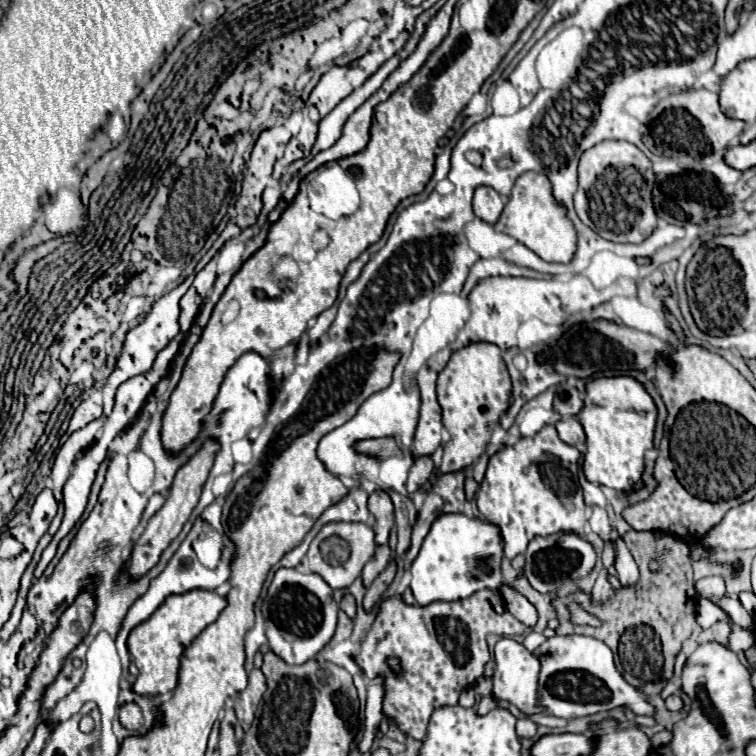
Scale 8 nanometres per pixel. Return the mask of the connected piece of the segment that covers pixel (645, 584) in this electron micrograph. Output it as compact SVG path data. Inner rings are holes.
M628 530L624 536L626 546L630 548L638 568L640 568L640 580L632 586L622 586L614 592L614 596L606 602L594 602L590 594L586 592L574 592L570 596L564 598L556 598L554 600L554 612L558 616L560 626L556 628L556 634L584 634L584 636L594 636L598 640L602 640L608 648L612 648L612 652L616 652L618 640L622 636L622 632L626 630L626 626L632 624L646 624L652 626L654 632L660 636L662 640L662 654L666 660L666 668L664 668L664 678L672 678L672 668L668 666L676 654L682 648L682 642L698 628L696 622L696 600L698 594L694 590L694 578L692 578L692 562L688 558L688 546L682 540L674 540L672 536L662 536L656 538L652 532L636 532L636 530ZM656 560L660 564L658 572L650 570L650 562ZM570 602L580 602L588 612L592 612L594 616L604 620L604 626L600 628L592 628L592 626L574 626L570 624L570 614L568 614L568 604Z

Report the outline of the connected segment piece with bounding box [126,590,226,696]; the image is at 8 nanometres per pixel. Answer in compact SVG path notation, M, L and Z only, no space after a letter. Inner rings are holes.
M192 590L192 592L168 596L166 602L144 624L132 628L126 640L132 662L138 668L138 676L132 684L132 692L142 696L156 696L174 690L178 684L178 666L184 648L208 624L212 624L224 608L226 608L226 598L208 590Z

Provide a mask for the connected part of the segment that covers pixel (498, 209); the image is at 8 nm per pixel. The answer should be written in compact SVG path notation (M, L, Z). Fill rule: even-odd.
M488 186L476 188L474 198L472 198L472 206L474 206L474 214L488 224L494 224L504 210L504 202L502 202L500 194Z

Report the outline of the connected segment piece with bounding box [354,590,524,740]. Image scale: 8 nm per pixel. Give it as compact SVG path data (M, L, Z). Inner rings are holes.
M480 590L464 600L438 600L428 606L410 606L400 596L392 596L380 602L378 616L360 642L354 662L370 680L384 676L384 716L406 736L424 740L432 712L456 704L460 692L484 674L484 664L490 660L486 636L490 632L516 636L522 630L524 624L506 610L498 590ZM388 656L400 658L404 676L396 676L386 666Z

